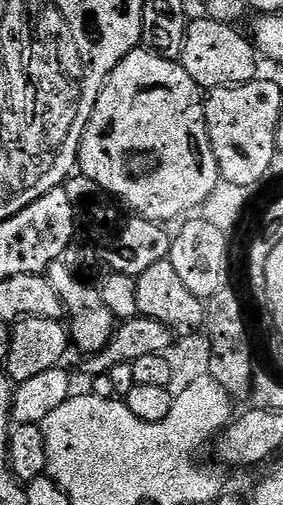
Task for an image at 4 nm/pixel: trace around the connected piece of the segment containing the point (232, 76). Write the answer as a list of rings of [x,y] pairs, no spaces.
[[[207,16],[193,17],[188,24],[186,40],[182,44],[179,63],[201,91],[217,90],[227,86],[241,86],[257,81],[258,51],[247,33],[239,34],[235,25],[219,22]]]

